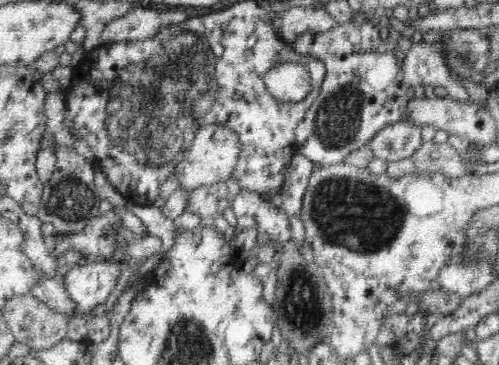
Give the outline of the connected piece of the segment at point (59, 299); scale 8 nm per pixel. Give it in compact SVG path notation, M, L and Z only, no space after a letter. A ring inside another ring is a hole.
M45 275L44 278L37 280L29 293L44 301L49 308L55 310L57 313L71 316L79 312L76 309L75 301L65 291L63 282L58 283L53 277Z

